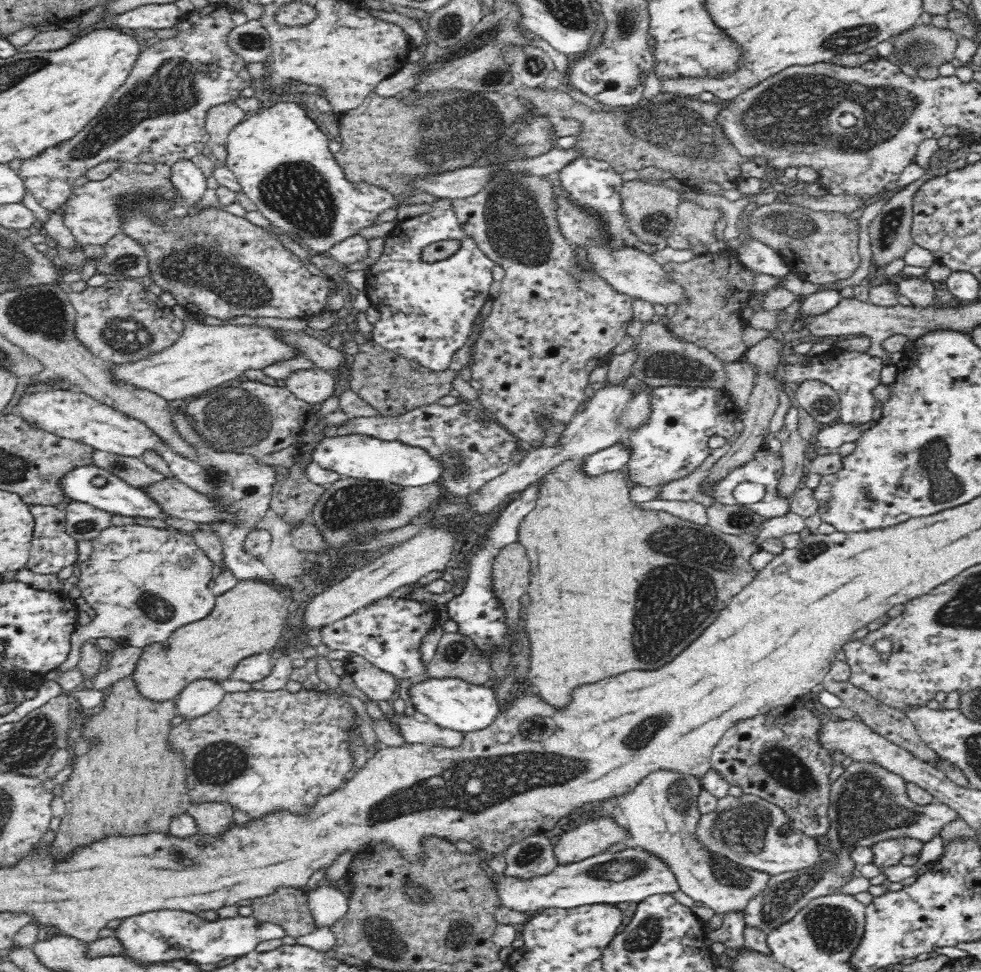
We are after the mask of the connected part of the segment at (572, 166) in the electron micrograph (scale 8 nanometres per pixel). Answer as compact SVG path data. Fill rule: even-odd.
M591 157L574 158L572 162L566 163L558 173L564 189L568 190L572 198L576 199L576 202L584 206L584 209L596 210L602 215L608 231L612 233L612 238L615 238L616 245L623 245L624 242L628 242L628 245L639 246L640 249L644 249L650 254L657 251L656 245L652 246L640 242L637 236L627 227L626 220L621 214L620 192L623 181L621 174L618 174L610 166L610 163Z

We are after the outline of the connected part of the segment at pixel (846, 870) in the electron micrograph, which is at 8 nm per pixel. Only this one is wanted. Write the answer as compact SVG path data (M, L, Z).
M852 760L852 763L846 766L846 769L831 786L830 801L832 801L832 806L828 810L831 826L827 833L826 850L822 850L820 858L814 866L772 875L768 889L760 897L754 898L748 903L747 909L744 910L745 926L769 933L782 924L790 922L804 906L812 903L812 900L838 894L840 888L851 882L854 872L859 869L853 860L853 853L858 847L874 847L879 842L899 839L912 839L924 844L938 835L948 822L958 818L958 813L947 804L921 805L914 803L906 791L907 783L904 777L885 769L876 761Z

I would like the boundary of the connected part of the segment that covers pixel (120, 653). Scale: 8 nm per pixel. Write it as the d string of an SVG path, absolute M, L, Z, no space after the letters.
M135 646L120 647L111 651L108 666L100 670L94 678L93 689L101 691L112 687L118 680L123 680L132 674L143 648Z

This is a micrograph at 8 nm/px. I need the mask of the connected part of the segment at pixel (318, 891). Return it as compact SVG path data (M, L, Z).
M334 883L332 886L318 886L309 890L307 898L317 927L334 924L348 910L348 898Z

